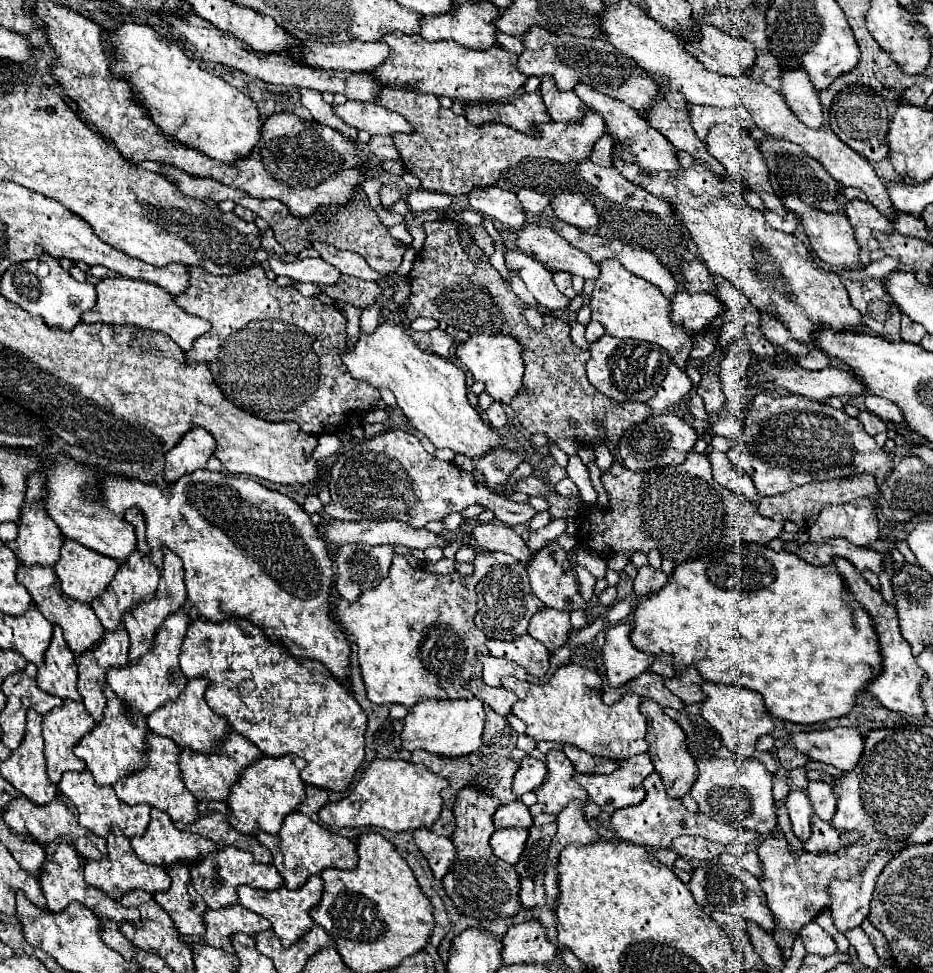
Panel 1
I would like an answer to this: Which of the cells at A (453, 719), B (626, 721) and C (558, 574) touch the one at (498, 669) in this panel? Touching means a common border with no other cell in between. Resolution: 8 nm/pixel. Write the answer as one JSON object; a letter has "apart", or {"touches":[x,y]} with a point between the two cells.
{"A":"apart","B":{"touches":[513,676]},"C":"apart"}

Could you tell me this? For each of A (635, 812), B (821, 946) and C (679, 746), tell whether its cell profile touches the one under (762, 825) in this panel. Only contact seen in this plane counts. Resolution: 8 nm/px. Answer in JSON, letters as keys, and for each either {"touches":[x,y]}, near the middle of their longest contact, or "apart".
{"A":{"touches":[718,820]},"B":"apart","C":{"touches":[696,776]}}

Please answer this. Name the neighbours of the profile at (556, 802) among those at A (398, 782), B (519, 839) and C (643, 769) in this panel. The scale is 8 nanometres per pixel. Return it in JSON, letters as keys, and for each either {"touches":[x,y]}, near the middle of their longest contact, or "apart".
{"A":"apart","B":"apart","C":{"touches":[580,784]}}

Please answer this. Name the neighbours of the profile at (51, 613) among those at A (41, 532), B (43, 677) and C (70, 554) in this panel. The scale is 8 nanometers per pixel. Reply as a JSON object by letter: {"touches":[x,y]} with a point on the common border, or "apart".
{"A":{"touches":[36,567]},"B":{"touches":[65,639]},"C":{"touches":[65,592]}}

